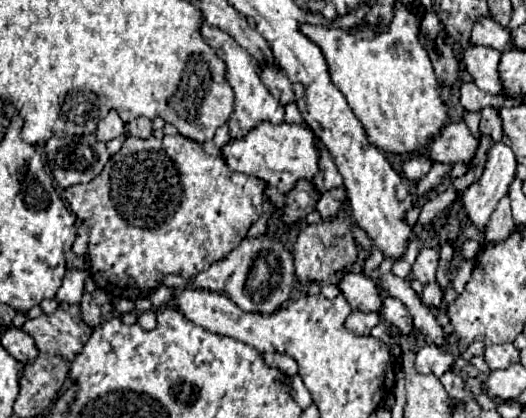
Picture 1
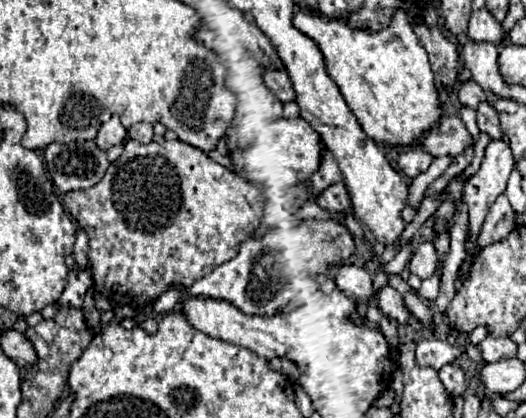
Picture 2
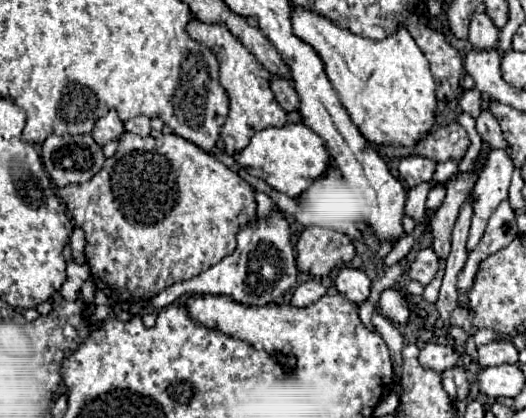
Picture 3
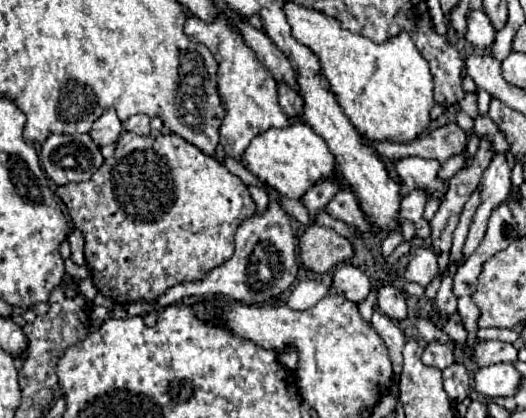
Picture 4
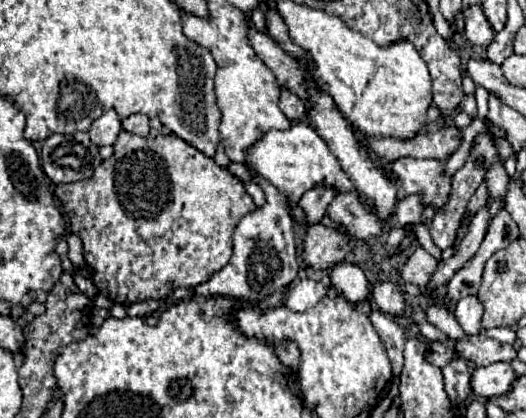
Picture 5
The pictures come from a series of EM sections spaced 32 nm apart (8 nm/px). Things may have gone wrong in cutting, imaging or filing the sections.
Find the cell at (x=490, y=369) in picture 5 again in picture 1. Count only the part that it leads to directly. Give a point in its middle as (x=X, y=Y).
(x=509, y=384)

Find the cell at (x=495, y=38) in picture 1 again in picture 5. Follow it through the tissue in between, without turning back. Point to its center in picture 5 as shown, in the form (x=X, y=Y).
(x=478, y=30)

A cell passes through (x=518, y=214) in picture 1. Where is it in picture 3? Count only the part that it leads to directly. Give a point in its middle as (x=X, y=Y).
(x=515, y=200)

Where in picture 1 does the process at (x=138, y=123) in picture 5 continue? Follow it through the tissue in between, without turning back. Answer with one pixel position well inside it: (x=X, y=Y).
(x=142, y=128)

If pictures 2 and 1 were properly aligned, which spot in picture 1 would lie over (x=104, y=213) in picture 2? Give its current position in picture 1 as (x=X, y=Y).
(x=102, y=207)

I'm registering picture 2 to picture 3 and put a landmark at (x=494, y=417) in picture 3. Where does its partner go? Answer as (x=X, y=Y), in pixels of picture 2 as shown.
(x=492, y=411)

